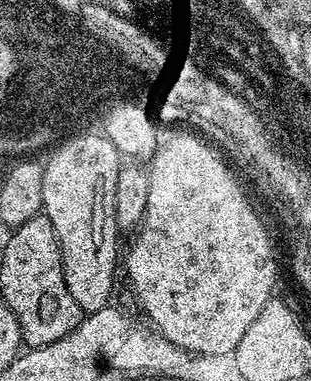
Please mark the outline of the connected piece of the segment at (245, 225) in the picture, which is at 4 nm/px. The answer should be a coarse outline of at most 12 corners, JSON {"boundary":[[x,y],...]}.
{"boundary":[[194,135],[149,156],[124,251],[145,318],[233,354],[275,294],[274,243]]}

